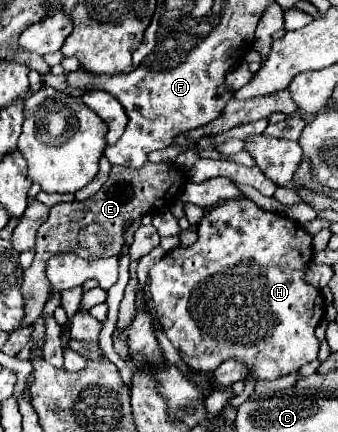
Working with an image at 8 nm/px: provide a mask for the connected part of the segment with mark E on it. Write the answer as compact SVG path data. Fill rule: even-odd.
M146 162L142 168L124 168L124 166L112 166L108 180L104 186L88 200L84 202L60 202L50 208L50 214L46 222L38 228L36 234L36 256L32 266L24 272L24 282L22 282L22 296L24 296L24 318L22 322L34 324L40 314L44 304L50 298L50 282L44 276L44 262L56 254L56 252L76 252L82 258L108 258L108 256L118 256L122 250L124 238L124 226L128 222L140 220L142 214L156 212L170 206L178 194L182 184L186 182L186 174L176 166L176 164L152 164Z

